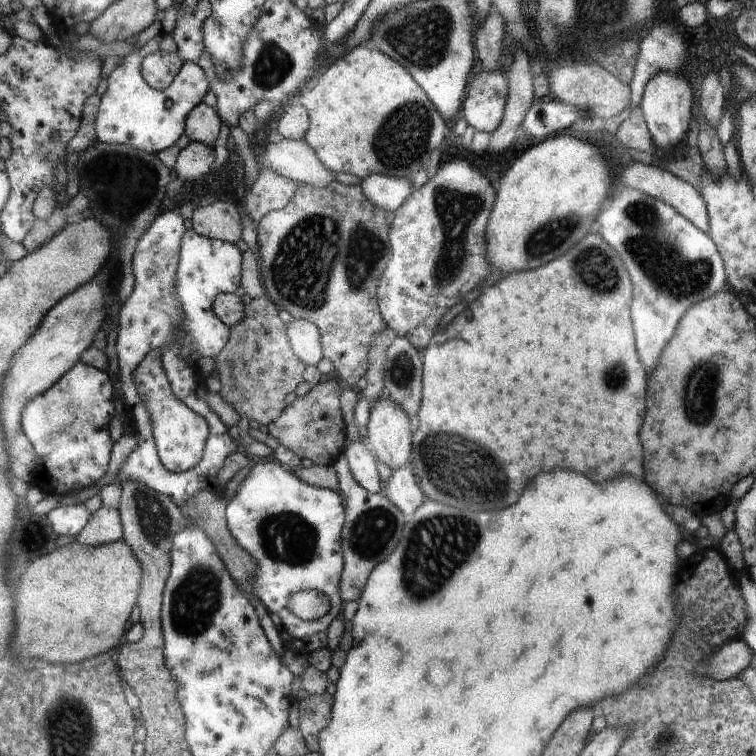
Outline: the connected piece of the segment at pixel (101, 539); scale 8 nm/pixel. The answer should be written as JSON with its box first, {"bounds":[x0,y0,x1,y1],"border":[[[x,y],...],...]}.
{"bounds":[77,505,124,545],"border":[[[102,505],[91,516],[89,524],[77,536],[86,545],[102,545],[124,538],[122,514],[117,507]]]}

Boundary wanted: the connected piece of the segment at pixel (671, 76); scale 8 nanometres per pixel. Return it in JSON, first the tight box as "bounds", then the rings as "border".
{"bounds":[639,71,691,152],"border":[[[661,71],[646,82],[639,103],[640,116],[645,121],[650,139],[656,148],[675,152],[681,142],[685,141],[691,100],[691,89],[680,73]]]}

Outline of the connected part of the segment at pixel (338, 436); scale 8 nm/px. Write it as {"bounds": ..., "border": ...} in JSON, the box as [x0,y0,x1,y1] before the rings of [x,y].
{"bounds":[265,374,349,465],"border":[[[335,374],[326,377],[305,396],[297,398],[291,406],[286,407],[276,422],[266,426],[265,430],[300,459],[309,459],[315,465],[333,465],[347,448],[346,428],[349,424],[340,404],[340,396],[345,385]]]}

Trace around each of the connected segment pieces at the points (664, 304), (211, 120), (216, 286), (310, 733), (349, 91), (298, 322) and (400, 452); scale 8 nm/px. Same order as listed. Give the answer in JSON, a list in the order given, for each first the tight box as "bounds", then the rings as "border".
[{"bounds":[598,186,727,375],"border":[[[619,186],[609,205],[598,214],[598,233],[621,252],[629,276],[633,276],[633,324],[637,324],[637,348],[645,360],[647,375],[661,349],[673,336],[685,309],[714,292],[727,289],[723,263],[715,244],[667,203],[639,189]]]},{"bounds":[186,101,221,147],"border":[[[201,101],[186,120],[186,136],[190,141],[202,142],[213,147],[221,132],[221,116],[209,104]]]},{"bounds":[176,228,244,357],"border":[[[194,228],[187,230],[183,238],[183,249],[180,256],[180,266],[177,275],[176,291],[180,298],[182,309],[185,313],[184,326],[179,332],[180,345],[185,344],[185,336],[189,342],[193,344],[193,353],[197,350],[201,355],[216,357],[224,348],[228,346],[231,338],[232,327],[225,324],[213,310],[216,304],[216,298],[224,293],[237,292],[239,282],[241,282],[242,262],[244,261],[244,253],[237,249],[237,245],[225,242],[219,239],[213,239],[199,234]]]},{"bounds":[297,695,334,753],"border":[[[309,695],[297,704],[299,710],[299,730],[313,753],[321,753],[320,734],[329,726],[332,718],[334,695]]]},{"bounds":[297,43,447,179],"border":[[[369,43],[365,45],[359,45],[354,49],[349,50],[339,56],[335,62],[329,64],[327,68],[321,70],[318,78],[318,83],[315,88],[310,91],[305,91],[297,103],[305,106],[310,112],[310,129],[306,134],[306,141],[311,145],[311,148],[319,155],[319,158],[324,162],[326,167],[329,167],[333,172],[344,172],[347,174],[353,174],[361,179],[368,177],[373,173],[381,173],[387,176],[397,178],[412,178],[419,170],[426,170],[431,164],[431,154],[433,150],[445,140],[445,132],[447,132],[447,124],[445,119],[441,116],[441,113],[435,108],[433,101],[429,98],[429,95],[425,92],[424,88],[403,68],[402,64],[399,64],[393,57],[387,56],[384,52],[371,46]]]},{"bounds":[288,318,323,365],"border":[[[294,318],[288,323],[288,335],[294,351],[305,364],[316,365],[323,360],[322,336],[316,324],[310,320]]]},{"bounds":[365,394,416,472],"border":[[[383,394],[383,397],[379,397],[371,404],[372,415],[365,429],[365,435],[369,438],[369,446],[377,454],[379,461],[387,463],[392,468],[391,472],[411,464],[416,427],[413,425],[409,413],[387,394]]]}]

